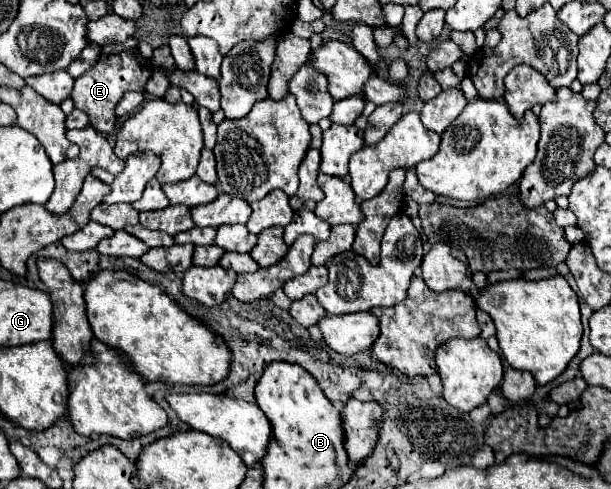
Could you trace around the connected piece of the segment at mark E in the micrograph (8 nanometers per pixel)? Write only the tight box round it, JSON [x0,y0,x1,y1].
[70,47,150,133]

